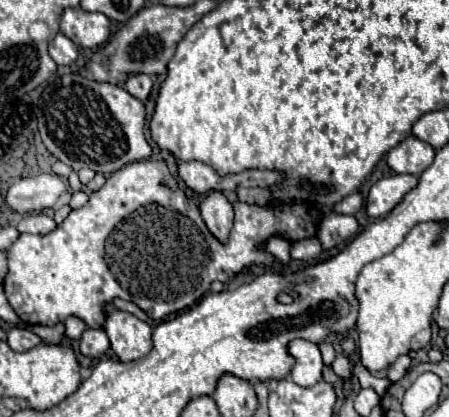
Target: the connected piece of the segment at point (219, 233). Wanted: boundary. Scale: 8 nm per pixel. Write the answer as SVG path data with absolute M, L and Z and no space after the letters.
M220 191L206 193L200 203L200 213L202 213L202 219L206 221L206 227L210 229L210 233L214 237L218 237L220 241L226 241L228 233L232 229L234 211L232 211L230 201L224 197L224 193L220 193Z

